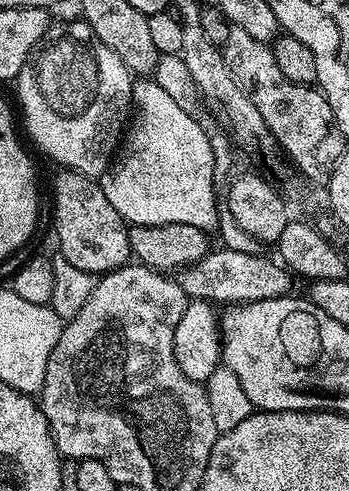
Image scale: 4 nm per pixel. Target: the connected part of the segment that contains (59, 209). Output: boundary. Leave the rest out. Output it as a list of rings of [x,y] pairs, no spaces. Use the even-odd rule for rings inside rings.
[[[60,170],[57,173],[56,181],[52,184],[52,204],[56,207],[52,216],[56,219],[59,255],[64,256],[70,266],[78,266],[78,270],[93,274],[124,267],[132,256],[129,225],[120,217],[118,210],[110,206],[106,194],[102,194],[99,183],[93,177],[71,170]]]

